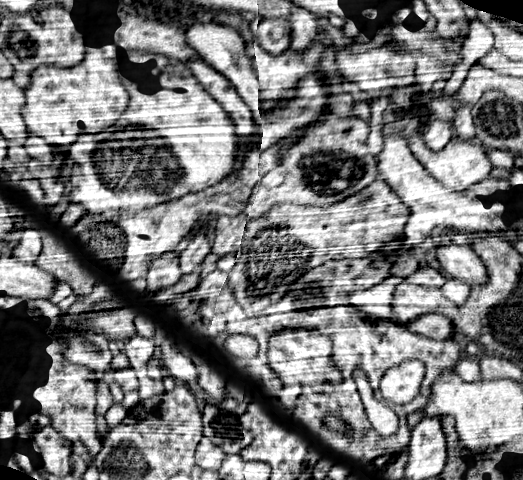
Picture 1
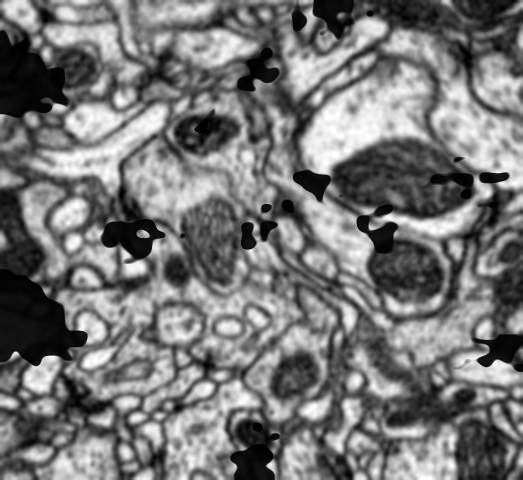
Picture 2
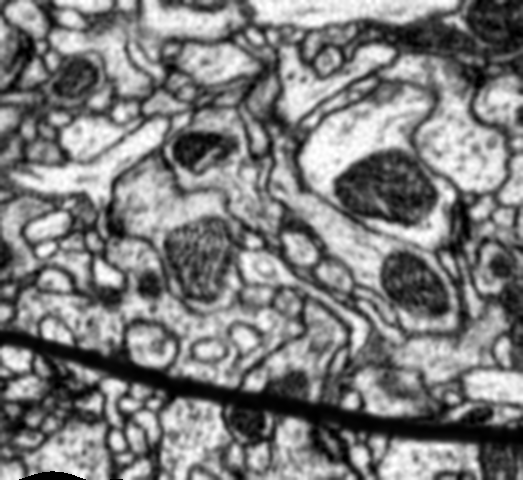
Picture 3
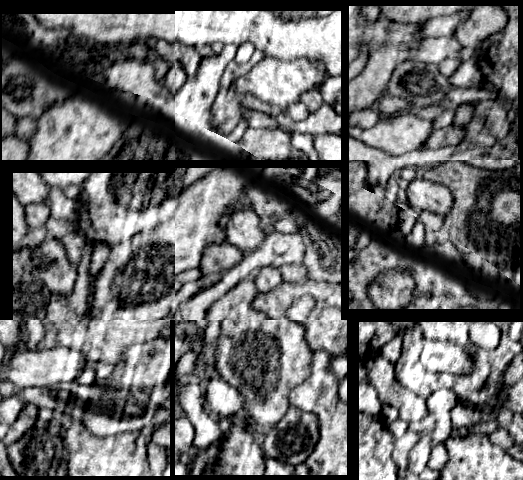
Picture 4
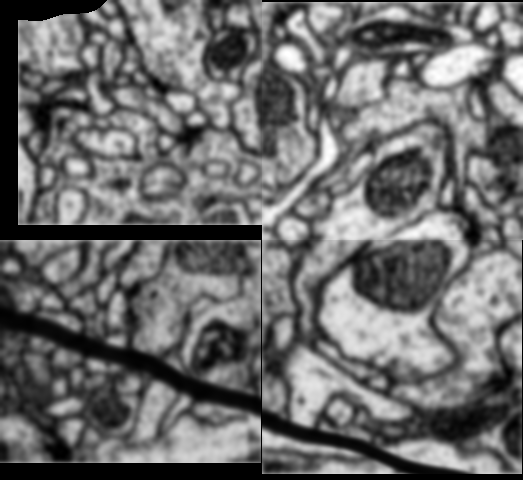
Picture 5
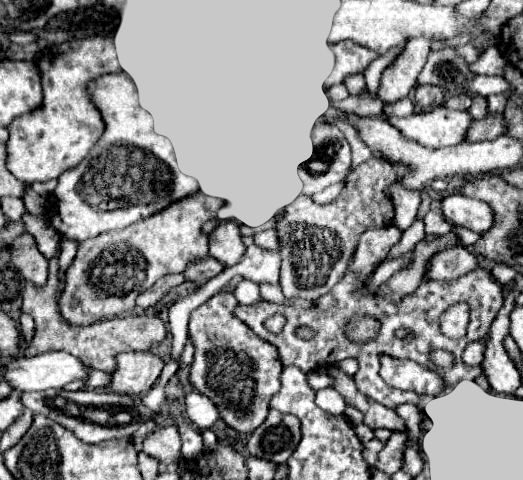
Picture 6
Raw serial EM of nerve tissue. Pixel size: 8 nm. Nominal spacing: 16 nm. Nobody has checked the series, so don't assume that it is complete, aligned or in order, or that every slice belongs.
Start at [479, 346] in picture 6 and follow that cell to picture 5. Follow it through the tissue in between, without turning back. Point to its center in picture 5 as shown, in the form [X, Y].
[47, 174]

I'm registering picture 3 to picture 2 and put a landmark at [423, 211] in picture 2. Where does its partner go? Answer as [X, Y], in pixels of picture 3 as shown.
[406, 218]

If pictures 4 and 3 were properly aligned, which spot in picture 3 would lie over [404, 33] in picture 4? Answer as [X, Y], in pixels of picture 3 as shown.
[95, 23]

